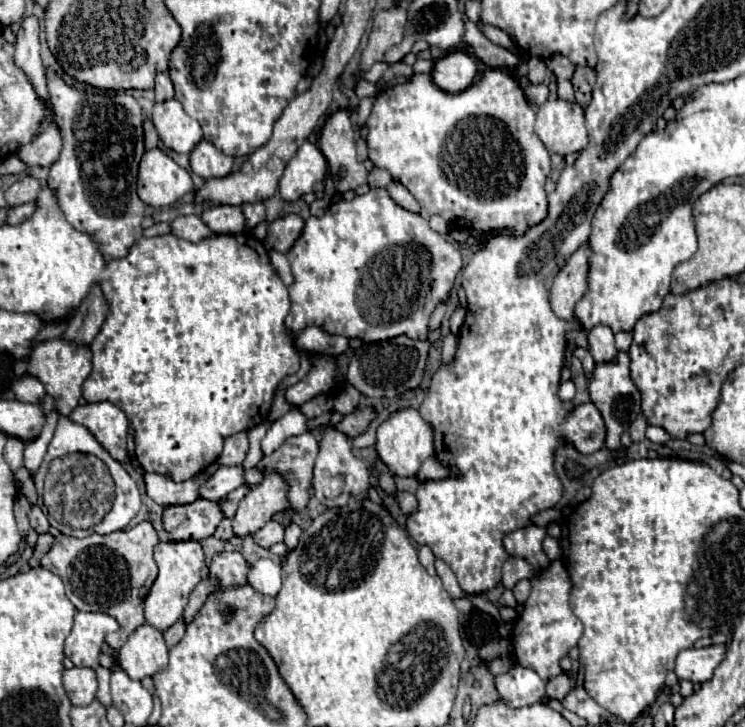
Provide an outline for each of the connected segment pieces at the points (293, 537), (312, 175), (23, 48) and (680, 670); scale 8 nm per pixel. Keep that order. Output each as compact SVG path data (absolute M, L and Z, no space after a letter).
M289 524L289 526L287 526L287 530L285 530L285 540L283 540L283 542L287 544L289 550L293 550L293 548L297 546L297 540L299 540L301 532L303 532L303 530L301 530L297 524Z
M305 142L297 154L287 162L279 180L279 192L283 200L291 202L309 194L315 182L321 182L327 174L327 160L313 142Z
M27 16L17 32L15 42L15 64L35 82L41 98L47 98L45 86L45 68L39 54L39 22L35 16Z
M711 644L705 648L681 650L675 660L675 674L679 680L703 684L711 680L715 668L725 660L727 644Z

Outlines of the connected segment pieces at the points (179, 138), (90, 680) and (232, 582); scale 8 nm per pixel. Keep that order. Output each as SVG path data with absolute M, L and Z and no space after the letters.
M175 98L155 104L151 120L159 132L161 142L177 154L189 154L203 140L199 122L191 118Z
M69 668L63 672L63 688L73 706L87 706L97 696L97 676L93 668Z
M221 552L213 556L209 574L219 578L221 586L241 586L247 584L249 564L239 552Z

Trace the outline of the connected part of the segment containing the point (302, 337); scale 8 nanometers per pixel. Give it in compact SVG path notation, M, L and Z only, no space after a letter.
M307 326L295 338L295 344L299 348L305 348L307 352L317 352L317 354L325 354L325 356L337 358L337 356L341 356L347 350L349 340L345 336L329 334L323 328L319 328L319 326Z

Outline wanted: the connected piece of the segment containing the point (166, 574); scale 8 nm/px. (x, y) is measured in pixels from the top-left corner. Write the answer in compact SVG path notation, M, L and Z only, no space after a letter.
M195 540L159 542L155 546L155 562L159 566L159 576L153 582L153 586L145 598L145 620L147 620L147 624L155 626L157 630L165 630L183 616L183 608L187 604L191 590L203 578L205 552L203 552L201 544Z

